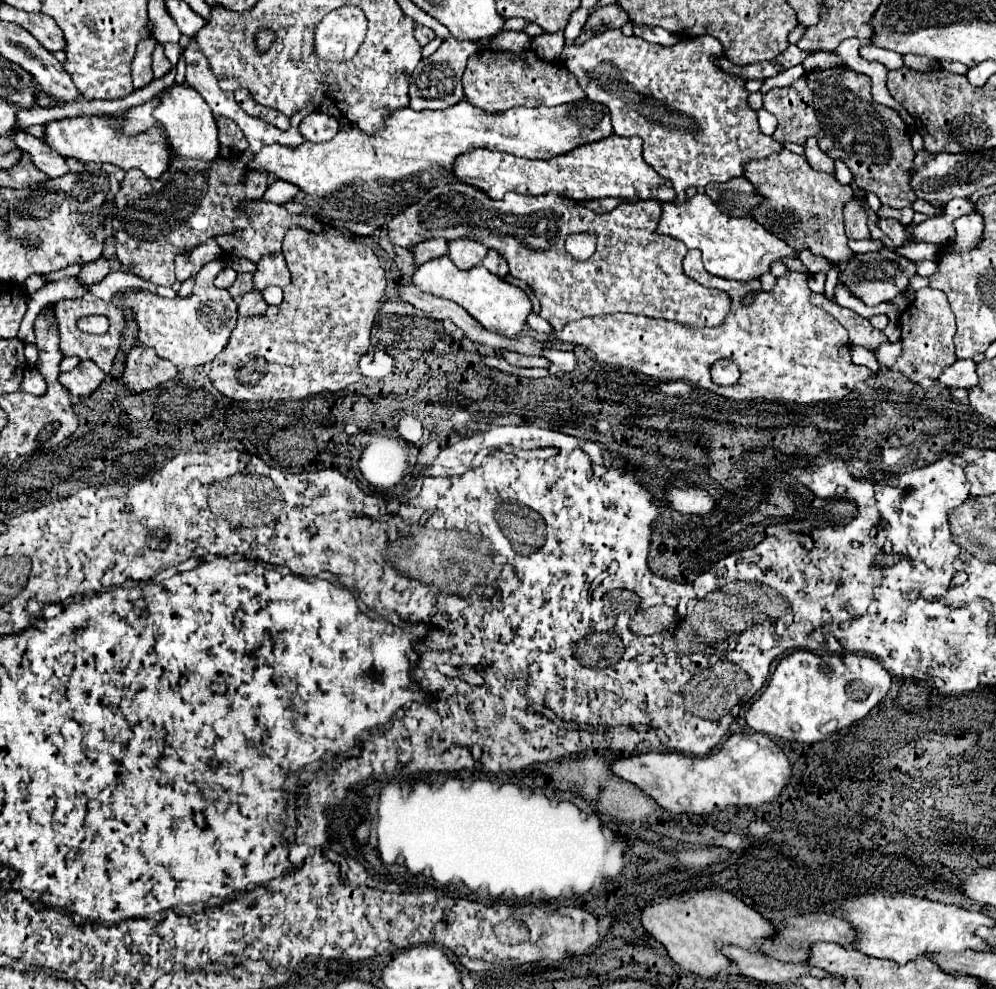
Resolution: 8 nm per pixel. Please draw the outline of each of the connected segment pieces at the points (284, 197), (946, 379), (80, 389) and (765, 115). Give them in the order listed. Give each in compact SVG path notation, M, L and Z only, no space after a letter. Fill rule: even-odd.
M274 180L274 182L266 188L262 200L264 200L264 202L274 202L274 204L288 204L288 202L296 200L296 196L300 196L300 192L302 192L302 190L296 188L294 184L288 184L288 182L284 182L284 180Z
M956 360L952 366L944 368L938 382L948 388L964 388L976 386L979 383L974 360Z
M80 362L72 372L60 374L62 386L66 386L72 396L92 394L104 382L104 378L106 374L94 362Z
M764 108L757 111L758 123L763 134L772 136L777 128L777 120L774 115L767 112Z

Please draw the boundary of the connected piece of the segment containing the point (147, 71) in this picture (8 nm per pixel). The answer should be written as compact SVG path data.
M146 38L146 40L140 42L140 46L136 50L136 56L134 56L134 62L132 62L134 88L144 88L146 84L150 84L154 80L154 74L152 74L152 68L150 68L154 46L156 46L156 40Z

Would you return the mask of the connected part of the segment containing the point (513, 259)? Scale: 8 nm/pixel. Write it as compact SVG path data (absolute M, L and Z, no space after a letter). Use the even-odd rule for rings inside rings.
M454 180L446 186L432 188L428 196L408 206L408 210L396 214L388 222L388 236L394 244L402 248L410 248L418 242L432 240L432 238L444 238L448 242L458 238L470 238L470 240L482 242L486 248L494 248L500 256L506 258L510 266L510 276L526 282L534 290L542 306L540 316L548 320L554 330L560 330L564 328L566 322L580 320L584 316L602 316L612 312L646 314L652 318L674 320L696 328L720 326L724 318L730 314L732 300L726 292L716 288L706 288L684 274L682 260L688 252L686 244L656 232L660 222L660 204L662 202L658 200L640 200L636 204L624 202L624 204L618 204L608 214L596 214L560 194L542 194L542 196L528 198L512 192L512 194L506 194L502 200L492 200L480 188ZM578 232L590 232L598 240L596 252L586 262L578 262L576 258L570 258L570 254L564 248L566 236L578 234Z

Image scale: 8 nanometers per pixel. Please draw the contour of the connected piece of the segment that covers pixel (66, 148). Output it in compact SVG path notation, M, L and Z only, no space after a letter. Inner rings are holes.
M80 116L56 120L46 124L46 142L64 158L76 158L80 162L110 162L120 166L122 170L138 168L148 178L160 178L168 170L168 162L172 160L166 130L156 124L142 134L126 136L120 132L120 126L122 120L116 116Z

